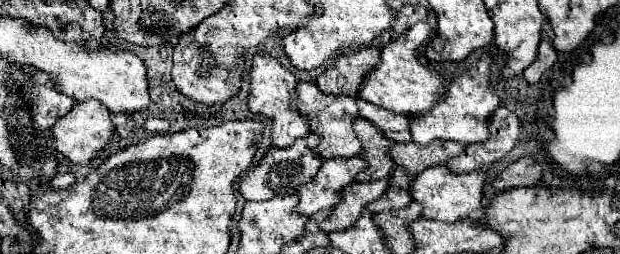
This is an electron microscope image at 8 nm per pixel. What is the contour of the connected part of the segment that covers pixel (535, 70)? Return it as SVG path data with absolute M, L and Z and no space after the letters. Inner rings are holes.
M549 22L543 24L541 30L541 44L539 44L539 54L537 60L523 72L527 82L539 82L539 78L557 62L557 50L553 46L553 28Z

